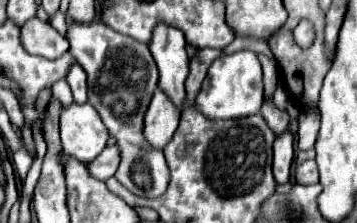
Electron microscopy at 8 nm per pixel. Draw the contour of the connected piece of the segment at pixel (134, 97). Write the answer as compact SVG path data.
M99 20L91 24L67 24L67 40L71 44L69 52L89 76L89 104L99 112L109 134L117 138L117 146L121 148L121 164L115 178L135 196L159 198L169 186L169 168L163 152L151 148L143 138L143 116L159 80L149 46L115 32Z

